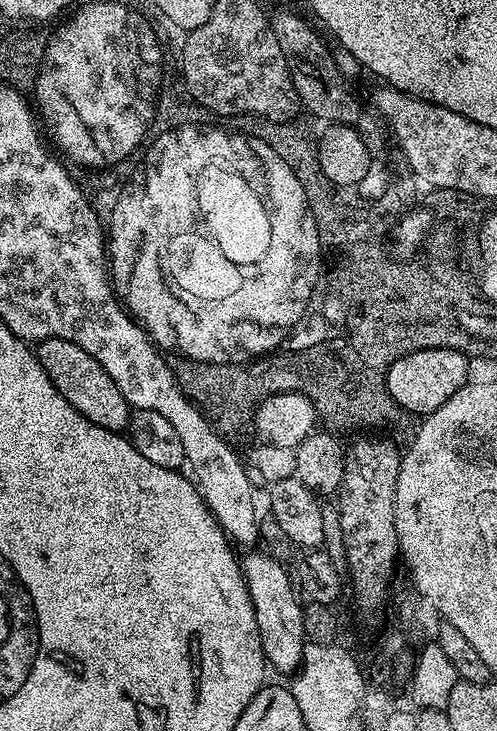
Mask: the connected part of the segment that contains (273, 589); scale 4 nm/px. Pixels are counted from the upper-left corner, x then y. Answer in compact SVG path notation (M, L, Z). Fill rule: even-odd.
M248 550L240 560L244 581L254 606L254 618L258 618L258 634L262 642L264 659L280 672L295 673L303 662L305 644L301 641L300 611L289 591L289 581L276 563L272 563L264 550Z

